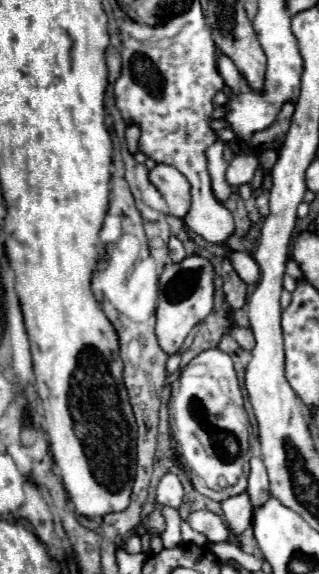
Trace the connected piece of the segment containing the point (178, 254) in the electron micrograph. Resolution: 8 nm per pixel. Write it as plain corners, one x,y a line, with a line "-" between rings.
172,236
172,238
170,238
168,248
170,248
170,260
172,260
172,262
180,262
180,260
184,260
184,258
186,258
184,246
182,246
182,242
180,242
176,236

